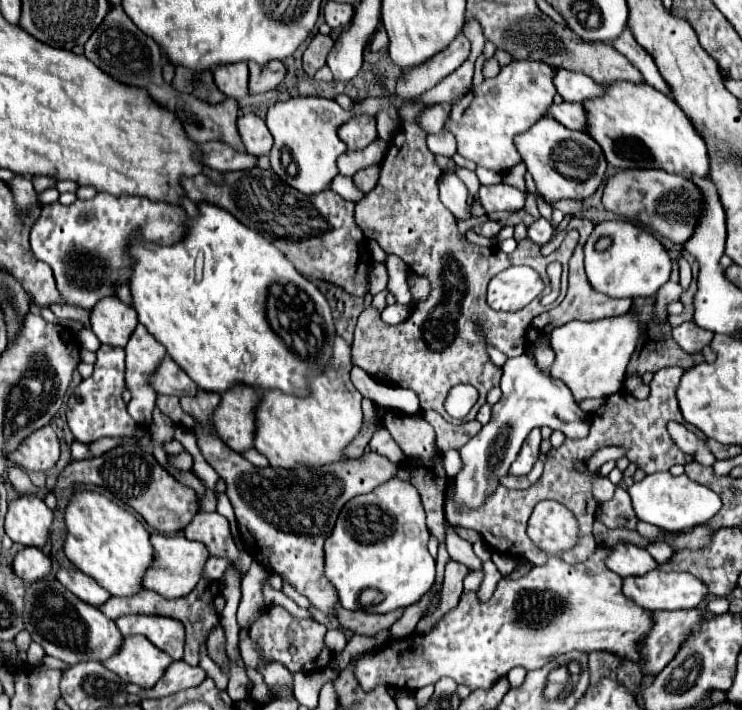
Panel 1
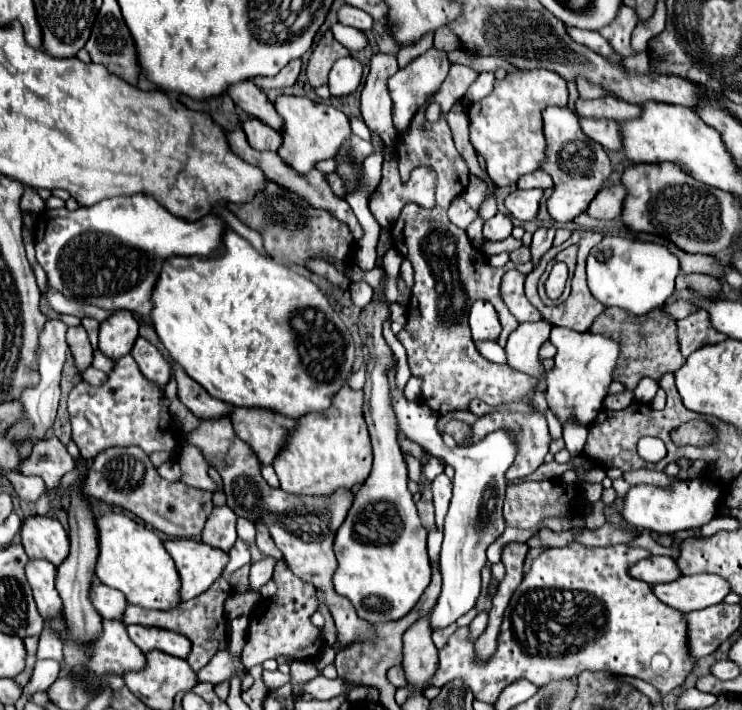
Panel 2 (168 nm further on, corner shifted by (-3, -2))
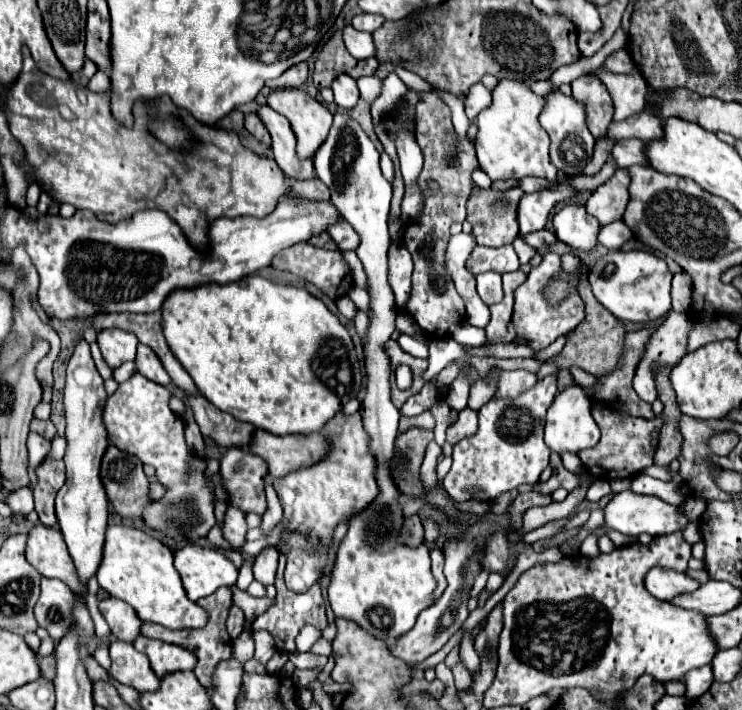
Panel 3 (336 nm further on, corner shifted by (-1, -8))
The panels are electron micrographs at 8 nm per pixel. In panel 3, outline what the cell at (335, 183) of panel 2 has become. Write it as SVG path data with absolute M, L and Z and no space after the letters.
M313 178L307 182L291 182L291 192L295 196L309 198L309 200L327 200L329 198L329 192L319 178Z

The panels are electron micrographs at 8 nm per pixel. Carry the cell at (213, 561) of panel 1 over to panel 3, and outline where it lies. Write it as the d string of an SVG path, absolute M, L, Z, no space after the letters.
M339 412L335 420L329 420L327 428L323 428L323 434L329 438L331 450L321 462L311 468L291 472L289 476L277 478L273 482L283 506L283 518L269 534L261 532L261 528L249 530L247 544L243 546L247 554L257 556L263 548L277 544L283 538L285 528L287 532L299 532L309 544L331 544L337 524L349 522L377 498L377 462L369 450L369 434L363 428L361 414L355 412L351 416L345 416L343 412Z

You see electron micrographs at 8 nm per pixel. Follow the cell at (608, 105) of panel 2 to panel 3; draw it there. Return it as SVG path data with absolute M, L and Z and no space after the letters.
M641 112L623 122L611 122L607 136L615 140L627 140L627 138L639 138L643 142L663 140L663 124L659 116L651 112Z

